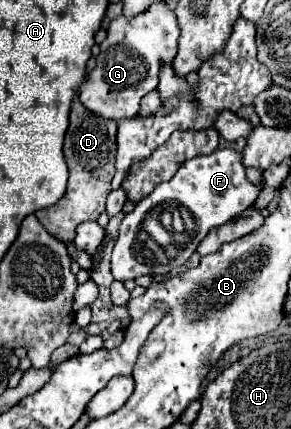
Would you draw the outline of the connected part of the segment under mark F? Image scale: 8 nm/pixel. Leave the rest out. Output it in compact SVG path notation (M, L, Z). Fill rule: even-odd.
M225 148L225 150L215 150L213 154L207 156L197 156L197 158L189 158L181 164L181 168L177 170L177 174L169 180L159 184L149 196L145 196L131 214L125 214L121 228L119 228L119 238L115 242L113 248L113 256L111 256L111 272L113 278L119 282L125 280L135 280L137 276L143 274L157 274L157 272L167 272L167 264L175 260L175 268L183 266L189 256L195 252L197 244L205 238L205 234L213 228L213 226L221 226L225 222L229 222L231 218L239 216L247 206L251 206L257 196L259 196L259 186L251 184L245 178L245 168L241 164L241 152L233 150L233 148ZM175 210L179 210L179 216L183 218L185 228L181 232L171 232L165 230L165 226L159 220L159 214L173 214Z

